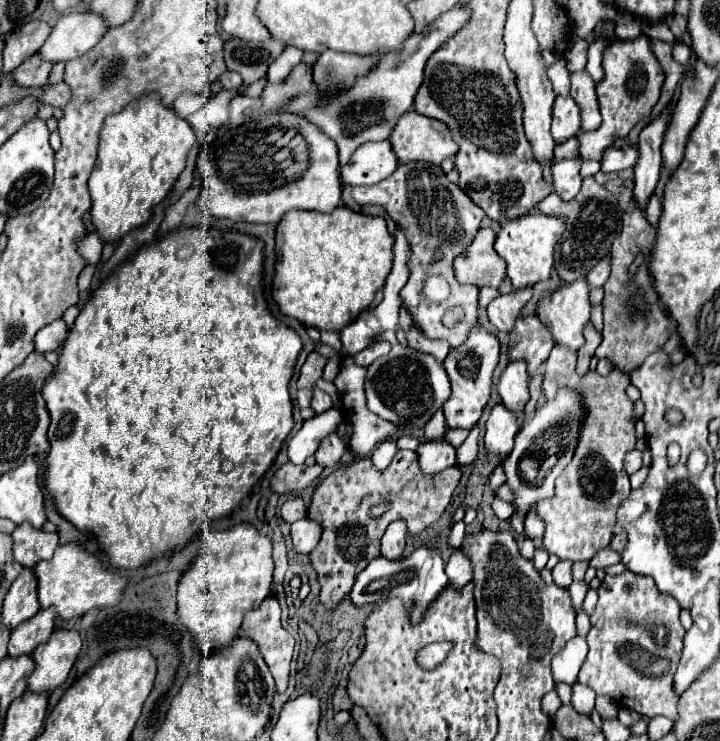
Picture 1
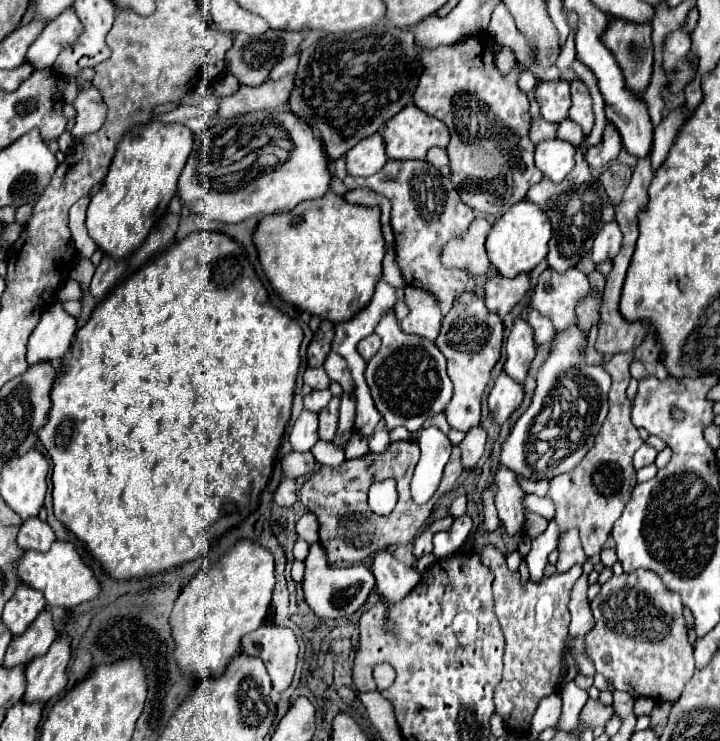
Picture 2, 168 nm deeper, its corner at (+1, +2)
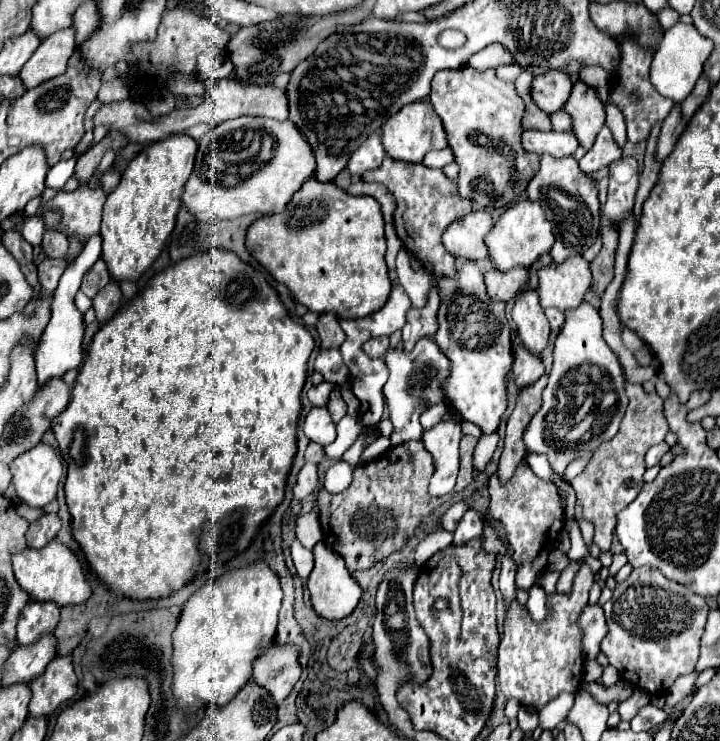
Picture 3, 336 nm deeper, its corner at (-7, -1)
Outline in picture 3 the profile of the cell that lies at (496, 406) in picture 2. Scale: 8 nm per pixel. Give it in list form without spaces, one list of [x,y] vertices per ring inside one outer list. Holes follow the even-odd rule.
[[[525,346],[515,348],[515,362],[513,362],[513,376],[519,388],[535,382],[543,374],[543,362],[537,358],[537,354],[529,354]]]

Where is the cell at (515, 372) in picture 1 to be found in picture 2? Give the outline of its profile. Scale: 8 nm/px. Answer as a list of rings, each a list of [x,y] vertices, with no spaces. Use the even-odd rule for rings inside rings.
[[[517,319],[509,339],[507,339],[507,359],[503,365],[503,371],[517,379],[517,383],[525,383],[527,373],[529,373],[529,365],[535,357],[535,341],[533,341],[533,331],[531,327],[525,323],[525,319]]]

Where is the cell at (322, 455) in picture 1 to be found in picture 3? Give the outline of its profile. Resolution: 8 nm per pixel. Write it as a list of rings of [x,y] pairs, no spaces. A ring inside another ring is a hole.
[[[339,384],[333,386],[333,394],[331,394],[329,402],[327,402],[327,410],[329,410],[333,422],[339,422],[347,414],[347,406],[345,406],[345,400],[341,396],[341,386]]]

